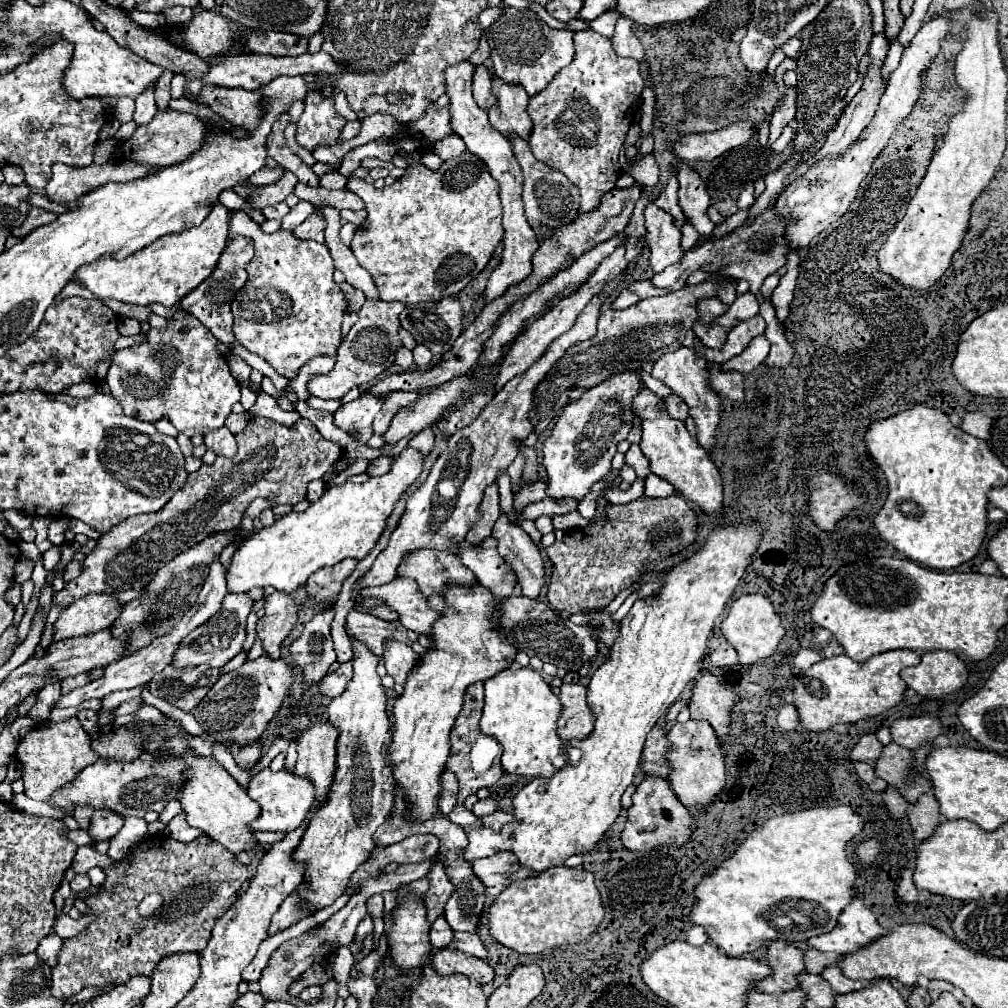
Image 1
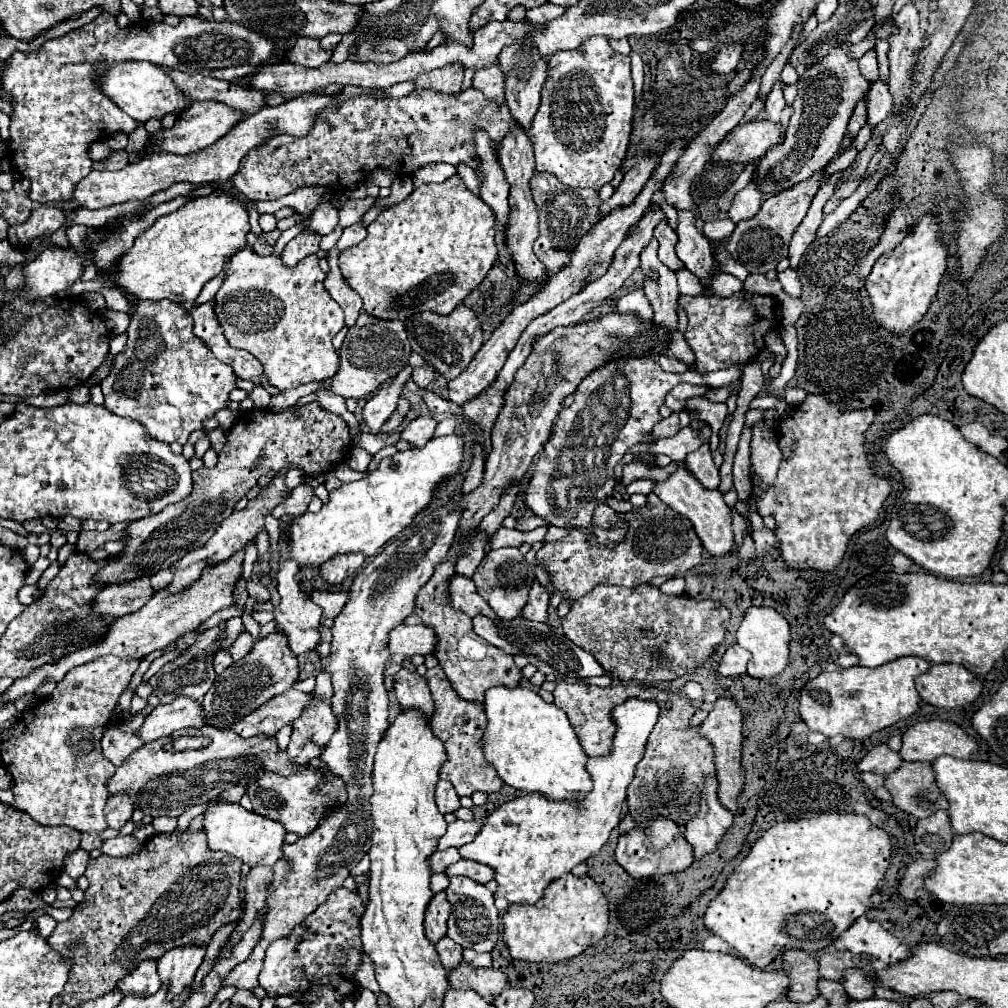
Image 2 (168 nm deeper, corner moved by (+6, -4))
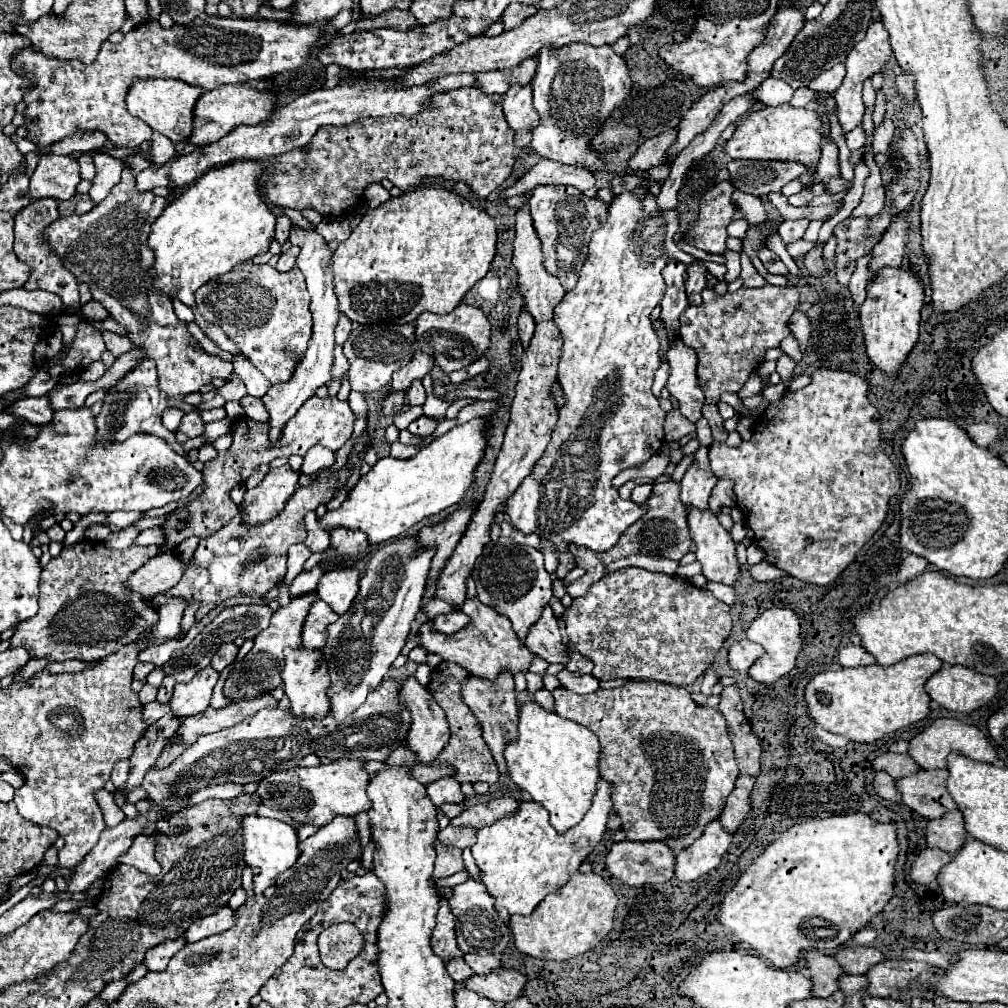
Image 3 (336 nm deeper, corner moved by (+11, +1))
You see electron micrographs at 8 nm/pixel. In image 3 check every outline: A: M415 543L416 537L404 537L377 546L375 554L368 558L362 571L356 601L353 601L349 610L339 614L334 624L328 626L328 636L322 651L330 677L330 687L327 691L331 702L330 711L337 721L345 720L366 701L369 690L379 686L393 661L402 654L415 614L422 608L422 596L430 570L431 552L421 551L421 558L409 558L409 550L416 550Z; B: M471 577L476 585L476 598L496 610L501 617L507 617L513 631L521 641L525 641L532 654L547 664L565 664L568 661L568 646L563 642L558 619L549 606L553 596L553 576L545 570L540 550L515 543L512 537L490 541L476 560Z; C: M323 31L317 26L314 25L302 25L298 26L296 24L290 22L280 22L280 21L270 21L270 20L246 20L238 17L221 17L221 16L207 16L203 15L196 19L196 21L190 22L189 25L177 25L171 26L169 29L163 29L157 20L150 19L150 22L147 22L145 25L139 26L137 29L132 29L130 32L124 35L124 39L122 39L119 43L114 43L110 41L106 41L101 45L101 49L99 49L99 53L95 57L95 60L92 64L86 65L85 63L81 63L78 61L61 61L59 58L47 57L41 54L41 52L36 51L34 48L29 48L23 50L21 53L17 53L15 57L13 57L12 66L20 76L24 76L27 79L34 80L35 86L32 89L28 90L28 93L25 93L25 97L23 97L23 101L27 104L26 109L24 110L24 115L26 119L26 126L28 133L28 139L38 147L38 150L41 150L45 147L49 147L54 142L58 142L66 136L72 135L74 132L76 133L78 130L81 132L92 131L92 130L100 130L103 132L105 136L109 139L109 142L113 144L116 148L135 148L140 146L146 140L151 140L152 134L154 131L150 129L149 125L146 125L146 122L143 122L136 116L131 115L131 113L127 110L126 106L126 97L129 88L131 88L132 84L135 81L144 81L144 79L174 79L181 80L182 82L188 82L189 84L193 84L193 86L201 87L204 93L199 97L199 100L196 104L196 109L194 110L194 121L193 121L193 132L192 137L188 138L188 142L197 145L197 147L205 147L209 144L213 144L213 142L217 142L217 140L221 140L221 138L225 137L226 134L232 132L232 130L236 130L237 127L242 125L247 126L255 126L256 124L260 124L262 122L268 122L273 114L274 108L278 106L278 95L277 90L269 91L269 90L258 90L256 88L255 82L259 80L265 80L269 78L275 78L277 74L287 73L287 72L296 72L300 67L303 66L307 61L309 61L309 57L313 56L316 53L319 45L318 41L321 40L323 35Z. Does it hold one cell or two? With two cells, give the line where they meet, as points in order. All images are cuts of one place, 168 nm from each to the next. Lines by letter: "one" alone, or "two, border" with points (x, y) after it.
A: one
B: two, border (548, 604), (529, 629), (525, 640)
C: two, border (254, 82), (228, 83), (204, 91)

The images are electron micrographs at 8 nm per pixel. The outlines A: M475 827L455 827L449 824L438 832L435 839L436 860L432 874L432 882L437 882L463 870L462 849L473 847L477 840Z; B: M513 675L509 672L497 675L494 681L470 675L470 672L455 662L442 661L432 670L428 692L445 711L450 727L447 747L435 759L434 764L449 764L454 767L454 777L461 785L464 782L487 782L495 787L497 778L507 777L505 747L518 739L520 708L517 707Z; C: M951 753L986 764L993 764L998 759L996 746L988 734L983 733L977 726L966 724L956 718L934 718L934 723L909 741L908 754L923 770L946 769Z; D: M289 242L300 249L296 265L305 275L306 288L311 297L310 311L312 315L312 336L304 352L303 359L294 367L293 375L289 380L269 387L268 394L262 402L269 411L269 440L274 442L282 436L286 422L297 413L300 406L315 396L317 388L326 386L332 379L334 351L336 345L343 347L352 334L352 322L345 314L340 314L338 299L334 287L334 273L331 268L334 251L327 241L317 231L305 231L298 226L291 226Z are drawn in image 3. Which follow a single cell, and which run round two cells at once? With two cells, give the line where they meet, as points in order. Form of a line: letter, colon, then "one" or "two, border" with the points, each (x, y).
A: two, border (438, 840), (447, 845), (455, 845), (461, 849)
B: two, border (469, 674), (461, 685), (462, 698), (476, 718), (485, 745), (502, 776)
C: one
D: two, border (340, 314), (339, 322), (335, 329), (336, 344)

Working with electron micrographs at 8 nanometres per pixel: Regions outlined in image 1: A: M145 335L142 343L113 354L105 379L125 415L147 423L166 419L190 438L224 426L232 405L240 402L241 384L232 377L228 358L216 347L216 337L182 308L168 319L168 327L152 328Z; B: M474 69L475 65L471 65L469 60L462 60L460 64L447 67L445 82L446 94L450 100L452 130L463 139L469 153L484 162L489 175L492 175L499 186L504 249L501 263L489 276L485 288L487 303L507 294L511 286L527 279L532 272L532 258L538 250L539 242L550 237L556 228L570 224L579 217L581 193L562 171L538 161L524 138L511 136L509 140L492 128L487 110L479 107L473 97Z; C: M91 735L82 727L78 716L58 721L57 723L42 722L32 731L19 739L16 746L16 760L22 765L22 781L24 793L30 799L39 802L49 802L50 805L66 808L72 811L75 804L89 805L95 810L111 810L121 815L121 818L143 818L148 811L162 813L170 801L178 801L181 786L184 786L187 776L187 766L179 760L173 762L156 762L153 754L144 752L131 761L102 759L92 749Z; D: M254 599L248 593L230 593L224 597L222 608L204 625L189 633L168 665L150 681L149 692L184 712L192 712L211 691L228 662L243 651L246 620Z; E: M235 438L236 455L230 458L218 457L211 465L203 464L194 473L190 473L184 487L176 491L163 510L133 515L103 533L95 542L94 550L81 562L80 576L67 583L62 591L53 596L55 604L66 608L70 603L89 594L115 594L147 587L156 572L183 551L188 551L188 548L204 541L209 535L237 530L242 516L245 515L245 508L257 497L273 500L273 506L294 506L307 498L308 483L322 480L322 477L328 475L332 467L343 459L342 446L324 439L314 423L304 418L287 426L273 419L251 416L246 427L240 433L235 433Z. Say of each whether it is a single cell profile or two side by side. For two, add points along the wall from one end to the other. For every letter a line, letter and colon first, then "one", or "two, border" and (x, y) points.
A: one
B: two, border (511, 140), (512, 153), (522, 174), (521, 199), (525, 217), (538, 242)
C: two, border (100, 758), (86, 766), (70, 782), (58, 788), (52, 794), (49, 801)
D: two, border (171, 665), (174, 664), (180, 667), (206, 663), (221, 670)
E: one

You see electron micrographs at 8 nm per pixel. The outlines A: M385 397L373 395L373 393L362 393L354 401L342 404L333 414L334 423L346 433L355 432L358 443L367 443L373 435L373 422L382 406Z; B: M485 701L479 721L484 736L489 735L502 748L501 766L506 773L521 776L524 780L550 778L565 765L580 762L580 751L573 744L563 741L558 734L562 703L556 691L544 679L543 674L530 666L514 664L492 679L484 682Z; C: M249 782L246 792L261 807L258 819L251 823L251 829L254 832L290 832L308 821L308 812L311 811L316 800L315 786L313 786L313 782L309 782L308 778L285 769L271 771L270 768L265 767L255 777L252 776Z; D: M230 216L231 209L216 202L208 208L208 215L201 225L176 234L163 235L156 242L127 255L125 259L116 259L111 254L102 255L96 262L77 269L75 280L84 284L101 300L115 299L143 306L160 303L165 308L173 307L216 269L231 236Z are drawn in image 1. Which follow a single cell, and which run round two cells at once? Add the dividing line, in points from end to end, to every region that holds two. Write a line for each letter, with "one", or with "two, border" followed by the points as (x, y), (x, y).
A: one
B: one
C: one
D: one

